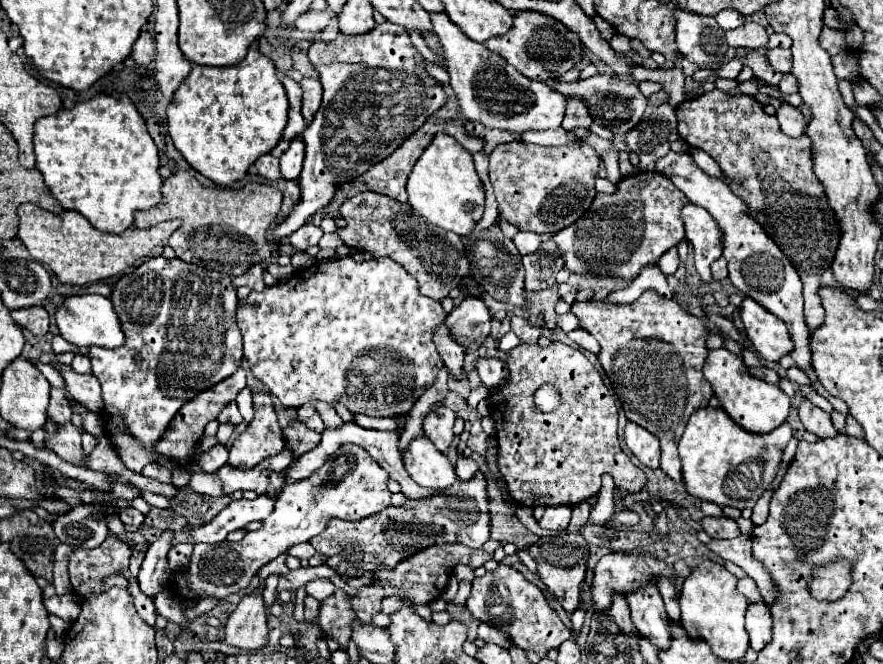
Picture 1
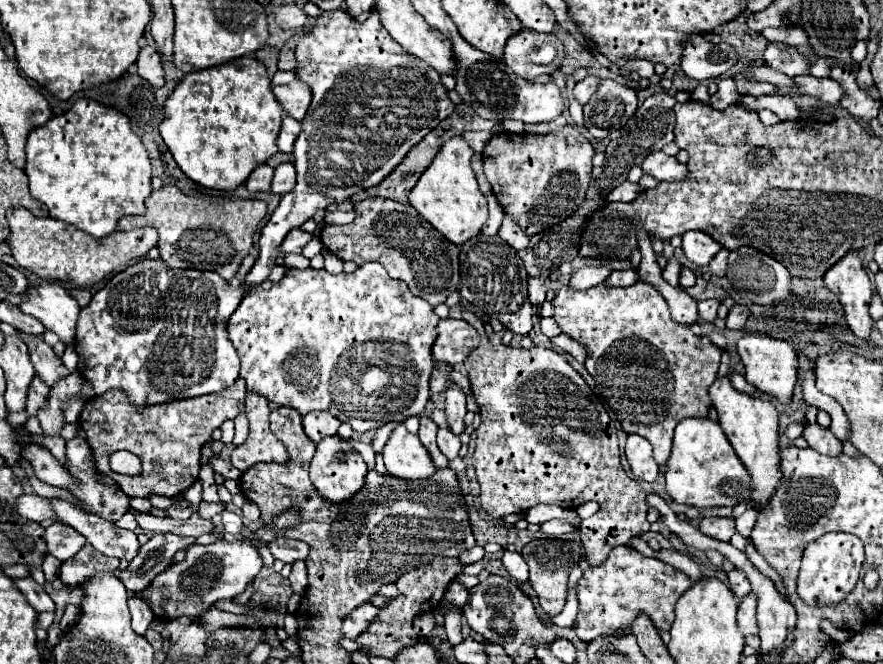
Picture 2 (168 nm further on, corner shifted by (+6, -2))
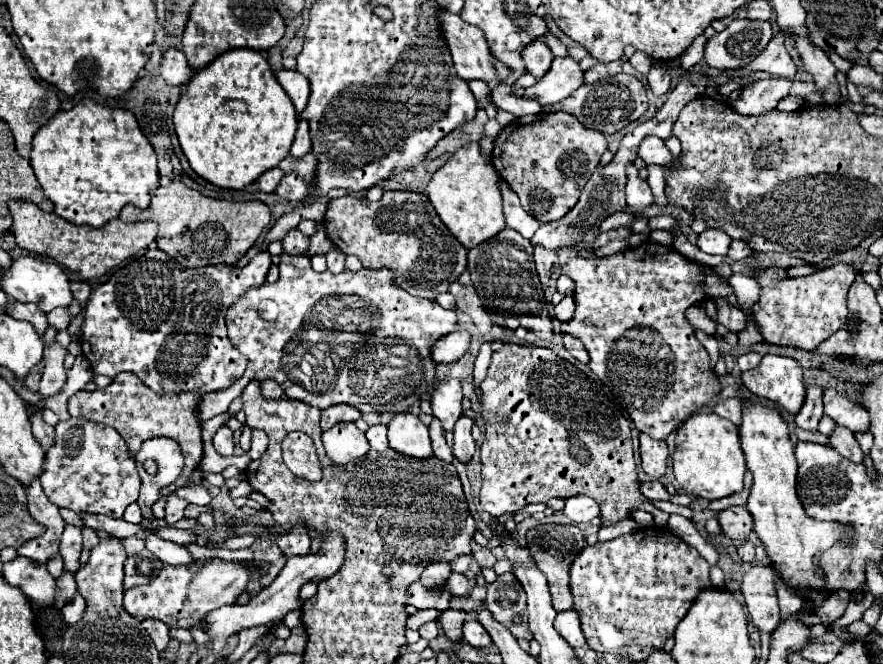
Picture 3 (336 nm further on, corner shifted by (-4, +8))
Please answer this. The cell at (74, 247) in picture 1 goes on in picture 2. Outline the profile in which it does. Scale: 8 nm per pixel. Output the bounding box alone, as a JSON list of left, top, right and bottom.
[6,207,158,287]

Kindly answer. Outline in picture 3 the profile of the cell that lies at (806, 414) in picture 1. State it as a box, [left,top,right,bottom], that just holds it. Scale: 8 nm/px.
[828,425,862,463]

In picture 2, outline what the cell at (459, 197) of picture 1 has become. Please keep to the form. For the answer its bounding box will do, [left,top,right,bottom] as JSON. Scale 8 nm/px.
[410,137,488,245]

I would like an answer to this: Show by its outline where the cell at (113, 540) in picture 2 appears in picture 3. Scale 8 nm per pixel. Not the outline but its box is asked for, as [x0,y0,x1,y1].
[144,533,194,565]

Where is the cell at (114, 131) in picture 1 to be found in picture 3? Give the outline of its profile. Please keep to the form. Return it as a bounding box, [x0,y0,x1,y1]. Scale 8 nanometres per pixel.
[30,99,158,227]

